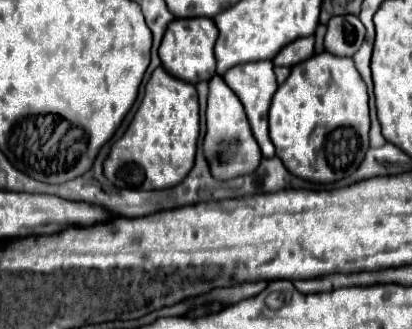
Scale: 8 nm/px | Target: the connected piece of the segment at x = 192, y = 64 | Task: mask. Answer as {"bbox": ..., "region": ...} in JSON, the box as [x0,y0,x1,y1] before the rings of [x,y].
{"bbox":[159,17,217,83],"region":[[[195,17],[195,19],[175,19],[169,23],[161,47],[159,57],[161,65],[167,73],[171,73],[177,79],[183,79],[187,83],[201,83],[215,75],[215,57],[213,57],[213,45],[217,41],[217,27],[213,19],[207,17]]]}

